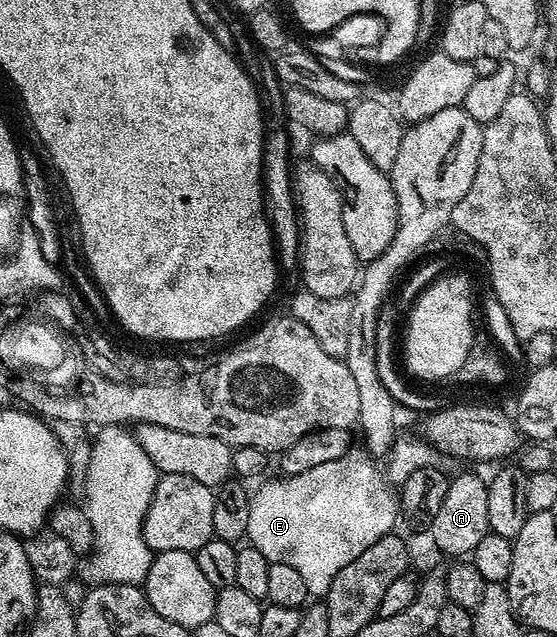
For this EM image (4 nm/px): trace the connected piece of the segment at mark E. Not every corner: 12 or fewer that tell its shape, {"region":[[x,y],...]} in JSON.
{"region":[[350,451],[252,494],[248,544],[324,598],[394,532],[399,497]]}

